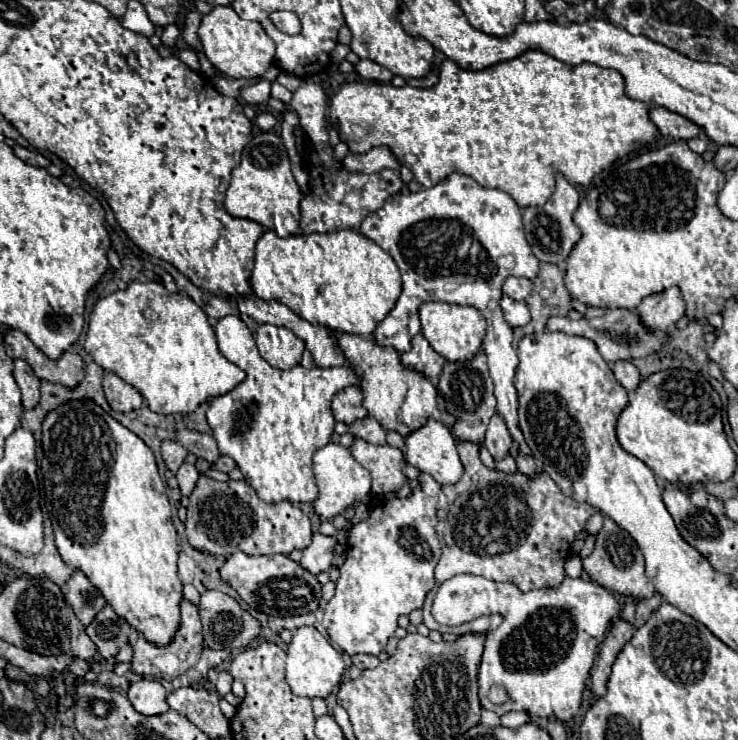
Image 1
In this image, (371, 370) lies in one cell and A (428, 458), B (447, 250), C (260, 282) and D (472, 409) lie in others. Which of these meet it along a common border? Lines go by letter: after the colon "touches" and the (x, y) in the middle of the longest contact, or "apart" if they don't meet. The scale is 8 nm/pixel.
A: touches (425, 422)
B: touches (384, 346)
C: touches (351, 334)
D: touches (444, 405)

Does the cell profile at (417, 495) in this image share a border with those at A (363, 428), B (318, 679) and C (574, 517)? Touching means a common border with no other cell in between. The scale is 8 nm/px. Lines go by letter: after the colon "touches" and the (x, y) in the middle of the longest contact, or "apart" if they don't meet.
A: apart
B: touches (337, 648)
C: touches (440, 547)

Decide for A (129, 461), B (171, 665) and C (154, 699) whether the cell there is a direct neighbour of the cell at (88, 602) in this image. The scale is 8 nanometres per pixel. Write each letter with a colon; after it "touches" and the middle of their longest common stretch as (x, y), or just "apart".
A: touches (93, 584)
B: apart
C: apart

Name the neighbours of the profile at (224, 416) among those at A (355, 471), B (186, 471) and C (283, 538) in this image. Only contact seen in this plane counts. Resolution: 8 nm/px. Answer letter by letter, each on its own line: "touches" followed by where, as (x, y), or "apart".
A: touches (313, 471)
B: apart
C: touches (269, 502)

